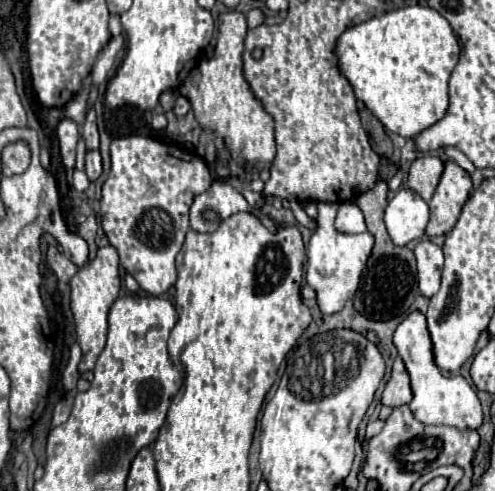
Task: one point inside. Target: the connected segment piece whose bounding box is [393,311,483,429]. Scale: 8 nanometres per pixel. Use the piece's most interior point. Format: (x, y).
(437, 400)

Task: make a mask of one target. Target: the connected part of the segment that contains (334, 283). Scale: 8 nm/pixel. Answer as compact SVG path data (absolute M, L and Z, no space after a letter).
M317 203L317 231L313 233L307 245L307 273L305 281L317 293L317 305L321 313L333 315L345 307L345 303L353 297L359 287L361 273L367 265L367 259L373 249L373 235L359 233L359 235L343 235L333 227L333 217L337 213L337 203Z

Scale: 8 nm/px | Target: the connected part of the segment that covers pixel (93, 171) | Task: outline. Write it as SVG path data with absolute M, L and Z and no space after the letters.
M89 151L85 157L85 173L89 181L95 181L101 175L101 155L99 151Z

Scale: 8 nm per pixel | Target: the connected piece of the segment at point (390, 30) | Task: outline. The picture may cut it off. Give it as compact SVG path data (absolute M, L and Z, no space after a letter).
M415 5L383 13L381 17L373 17L345 29L337 39L335 57L337 69L349 81L355 97L365 103L365 107L385 125L387 131L411 139L445 115L449 103L449 77L459 61L459 51L457 37L445 17L431 7Z

